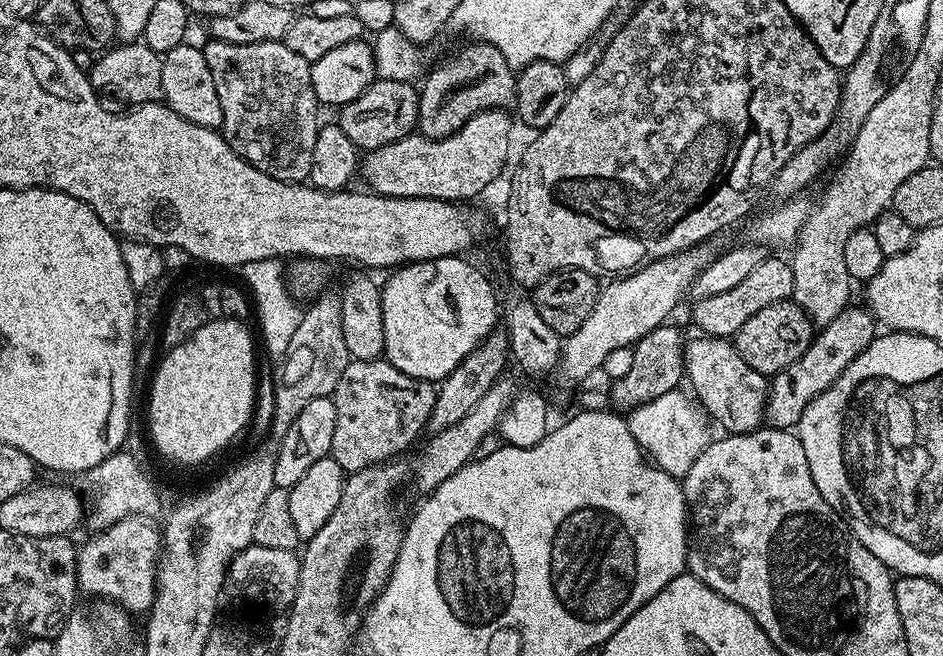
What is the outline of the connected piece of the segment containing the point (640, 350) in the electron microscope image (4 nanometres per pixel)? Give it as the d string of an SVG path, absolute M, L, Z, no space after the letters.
M665 322L660 327L650 330L650 334L646 334L634 345L634 363L632 369L623 378L613 380L610 384L610 387L612 387L612 400L610 396L610 404L613 409L628 414L631 413L633 408L640 408L646 402L652 402L654 398L662 398L662 394L670 394L681 387L680 380L682 384L682 381L685 379L684 346L686 336L683 336L678 329L671 328L670 325L671 323Z

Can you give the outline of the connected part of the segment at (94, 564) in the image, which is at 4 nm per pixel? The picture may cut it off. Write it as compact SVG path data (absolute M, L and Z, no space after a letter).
M134 515L122 518L121 521L114 522L112 526L106 529L104 532L97 532L95 534L89 535L90 538L83 545L79 545L76 554L76 582L81 593L89 592L92 596L100 596L96 598L103 598L105 601L111 602L124 609L125 612L129 614L135 614L135 612L141 612L141 614L147 613L152 607L154 598L156 597L156 569L160 563L160 558L162 555L162 532L155 524L154 519L149 518L147 515Z

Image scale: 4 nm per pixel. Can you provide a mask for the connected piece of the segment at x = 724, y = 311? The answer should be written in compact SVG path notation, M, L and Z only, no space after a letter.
M766 258L762 262L762 266L755 268L739 286L734 286L734 290L725 290L722 294L714 294L705 300L695 301L691 305L693 307L692 320L700 327L699 331L703 335L732 338L735 337L738 330L742 330L742 326L746 326L746 322L750 318L754 318L754 314L758 314L758 310L762 310L779 300L789 299L791 295L791 263L787 259L772 260L772 258Z

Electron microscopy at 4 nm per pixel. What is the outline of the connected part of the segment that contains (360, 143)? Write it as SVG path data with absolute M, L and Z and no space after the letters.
M377 78L366 91L358 94L358 98L354 98L354 102L343 105L339 112L338 123L346 133L346 138L354 142L357 150L373 152L376 148L409 135L417 127L420 118L420 93L415 83Z

